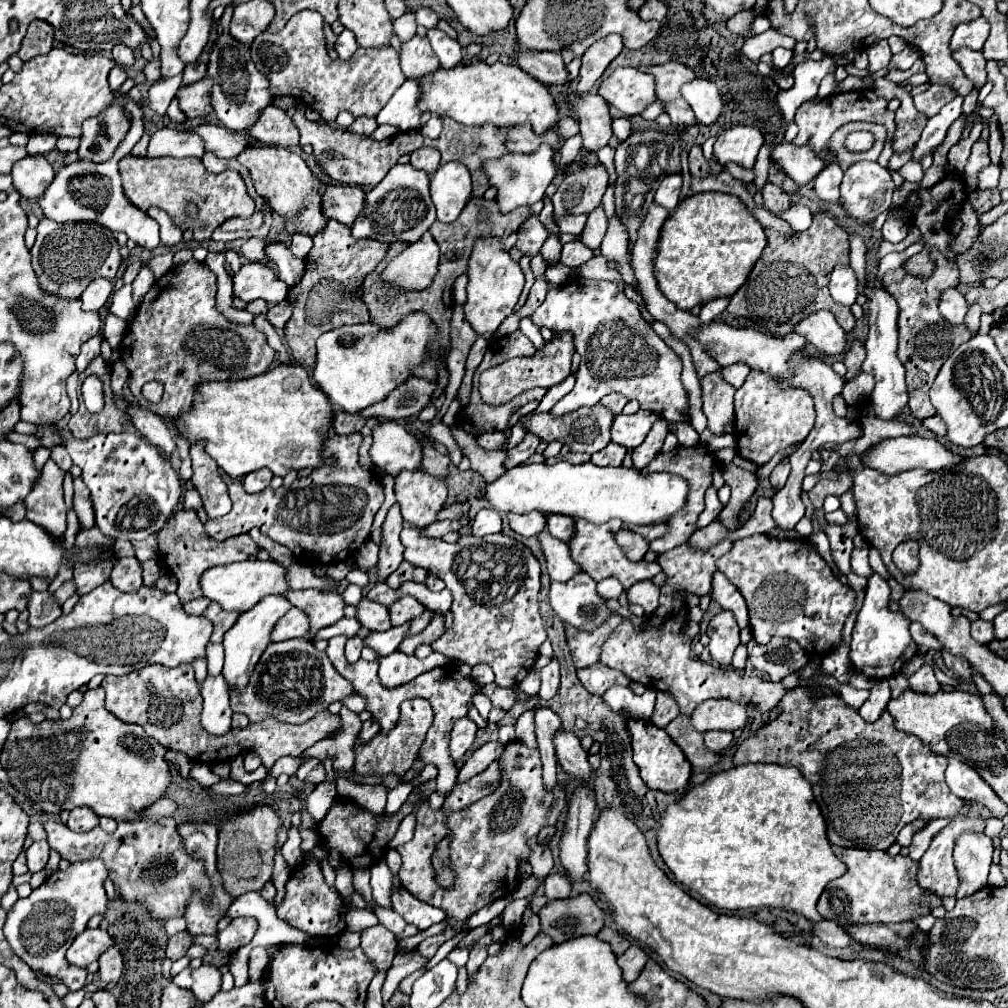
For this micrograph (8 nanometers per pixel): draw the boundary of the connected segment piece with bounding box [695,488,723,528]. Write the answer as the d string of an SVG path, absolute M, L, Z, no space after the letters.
M709 488L707 490L707 494L705 494L705 510L699 514L699 520L697 520L697 528L705 528L705 526L709 526L717 516L719 516L719 512L723 510L723 504L719 502L719 498L717 498L717 490L715 488Z

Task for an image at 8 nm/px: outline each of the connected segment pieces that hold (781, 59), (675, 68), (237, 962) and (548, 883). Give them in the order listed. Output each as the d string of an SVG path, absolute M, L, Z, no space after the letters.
M779 47L773 50L771 55L774 65L778 68L784 68L792 58L792 50Z
M665 62L661 66L637 66L637 70L655 76L655 92L659 100L675 100L681 96L681 86L695 78L693 70L689 70L681 62Z
M243 946L235 954L231 954L229 964L231 964L231 974L235 976L235 986L245 986L249 982L249 966L247 966L249 950L251 946Z
M561 872L549 874L543 882L543 888L545 888L547 900L563 900L563 898L571 896L571 884L565 876L561 876Z

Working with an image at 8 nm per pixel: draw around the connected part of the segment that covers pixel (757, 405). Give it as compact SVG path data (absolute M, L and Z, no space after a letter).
M751 370L747 382L735 392L735 436L737 454L755 464L767 464L781 448L807 438L815 424L815 408L811 396L801 390L781 390L769 374Z

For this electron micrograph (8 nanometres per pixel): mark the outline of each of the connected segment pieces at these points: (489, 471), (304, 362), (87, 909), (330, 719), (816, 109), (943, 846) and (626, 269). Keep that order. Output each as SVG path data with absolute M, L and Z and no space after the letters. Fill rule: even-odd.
M457 424L451 426L451 434L453 434L457 446L461 448L461 454L469 458L471 470L479 472L485 482L497 480L505 472L505 468L503 468L505 452L501 452L501 450L491 450L491 452L483 450L481 446L477 446L471 432L459 428Z
M327 220L327 226L321 234L313 236L313 250L305 258L303 278L289 290L287 298L293 306L293 316L285 324L285 342L291 350L295 362L305 368L315 364L315 340L339 326L365 324L369 322L369 310L365 302L351 300L349 292L357 288L367 272L371 272L385 256L387 244L377 240L355 240L349 234L349 228L337 220Z
M85 860L79 864L71 864L69 870L57 870L51 874L39 888L31 892L29 898L19 898L13 908L7 912L5 922L5 938L11 950L31 968L39 970L47 976L59 976L69 990L81 990L85 986L87 970L75 968L67 964L65 952L73 944L75 936L79 936L93 914L103 914L107 910L107 896L103 882L107 880L107 868L103 860ZM35 912L35 920L31 930L25 930L25 922Z
M157 664L121 678L105 676L101 686L107 694L105 708L111 714L123 722L143 726L147 736L155 738L169 750L183 752L189 760L199 764L231 762L239 754L255 752L267 768L273 768L281 756L301 756L315 742L327 738L339 728L339 716L323 710L315 714L307 724L283 724L275 718L267 718L263 722L251 722L247 728L231 728L227 736L211 736L199 722L203 700L199 696L191 664L181 664L177 668L165 668Z
M855 90L855 92L839 92L833 96L823 98L821 102L813 104L813 102L805 102L797 114L795 114L795 124L799 126L799 134L793 140L793 144L797 146L811 146L817 154L825 156L825 160L829 160L829 156L833 156L833 152L829 150L829 142L835 130L839 130L843 124L847 122L875 122L875 124L883 124L887 128L887 142L885 148L891 146L891 136L895 132L895 124L893 124L893 112L887 110L887 100L875 96L873 90Z
M957 816L951 820L951 824L933 838L919 862L919 886L939 896L955 896L959 878L953 866L953 844L961 832L983 830L983 824L983 818Z
M619 216L609 218L607 232L601 242L601 254L615 264L615 270L621 274L625 286L637 288L637 278L631 266L631 250L629 250L629 236L627 228L623 228Z

